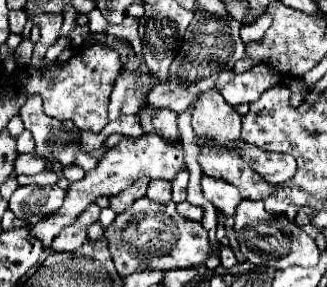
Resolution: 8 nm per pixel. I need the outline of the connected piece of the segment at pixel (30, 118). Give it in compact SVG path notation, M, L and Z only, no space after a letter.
M28 92L26 94L26 104L22 106L20 110L20 118L24 122L24 128L32 132L34 140L44 140L44 162L50 164L50 170L48 172L40 172L36 176L18 176L18 182L20 184L54 184L58 180L58 176L54 174L54 164L60 162L64 168L70 166L78 154L78 148L76 148L76 142L78 142L78 130L72 126L72 122L60 122L52 116L48 116L44 110L42 110L42 96L40 94L32 94Z

